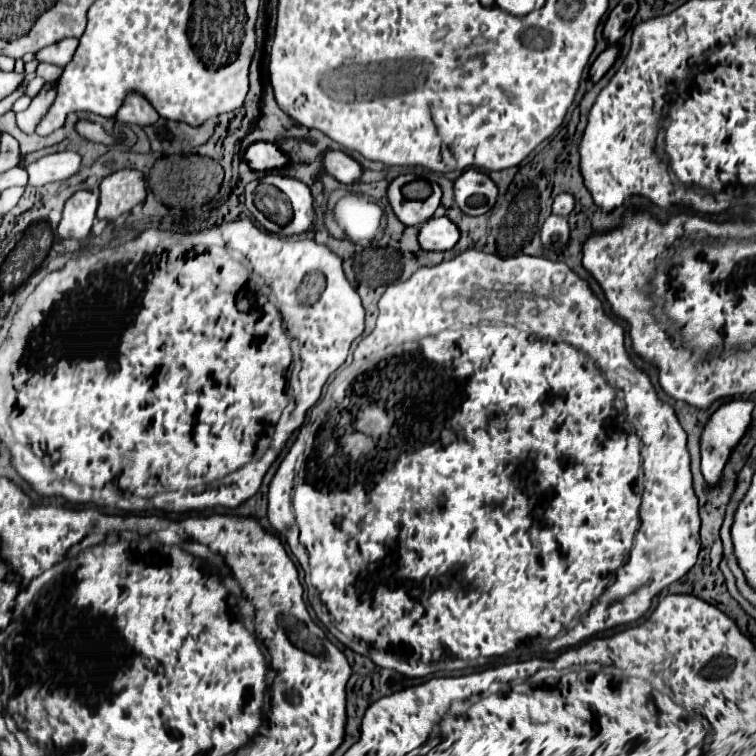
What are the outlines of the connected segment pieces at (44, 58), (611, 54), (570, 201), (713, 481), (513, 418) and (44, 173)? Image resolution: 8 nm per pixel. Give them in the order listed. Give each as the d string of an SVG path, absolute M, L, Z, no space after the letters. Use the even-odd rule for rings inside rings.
M66 38L66 40L60 40L56 44L50 44L48 48L42 48L32 62L25 63L25 73L30 74L36 71L36 68L40 62L46 62L46 64L68 64L72 60L72 54L78 46L78 40L76 38Z
M610 44L610 46L594 60L594 64L592 64L592 68L590 68L590 76L592 76L594 82L598 82L600 78L610 70L610 66L614 64L618 52L620 52L620 44Z
M562 192L554 198L554 204L552 204L552 214L560 214L560 216L568 216L574 208L574 196L568 194L568 192Z
M738 398L738 400L726 402L724 406L720 406L708 420L708 424L702 432L702 474L710 488L716 488L718 482L722 480L722 472L724 472L726 462L730 460L732 450L738 446L738 442L742 440L742 436L746 434L746 430L750 426L752 408L754 408L754 402Z
M466 250L462 254L458 254L456 258L452 258L450 262L442 262L438 266L422 266L418 268L410 280L406 282L394 282L386 288L386 292L382 294L380 302L380 316L376 320L376 328L372 330L370 336L366 336L360 342L358 348L354 350L354 362L348 368L342 368L336 378L332 380L332 384L326 390L326 396L314 406L312 410L312 418L306 426L300 428L298 440L292 444L288 456L282 460L276 476L272 478L270 484L270 492L268 492L268 520L272 524L272 528L282 534L292 550L292 554L304 564L304 568L310 568L308 574L308 586L312 590L318 592L318 600L322 602L322 622L328 626L328 630L346 646L352 648L354 652L360 652L362 656L368 656L374 664L378 664L380 668L390 668L396 670L404 676L410 678L422 678L428 676L432 672L440 672L440 670L454 670L454 668L462 668L462 660L476 660L476 658L492 658L492 656L504 656L512 650L516 650L522 644L532 644L536 652L540 654L548 654L548 652L556 652L560 648L570 648L570 646L578 646L580 642L602 634L606 630L612 630L616 626L624 626L624 624L632 624L636 622L648 608L652 598L666 588L668 584L676 582L678 578L682 578L694 564L700 552L700 518L698 518L698 498L694 494L692 488L692 472L690 472L690 454L686 450L686 432L682 430L674 410L670 404L662 402L650 382L650 378L638 370L632 360L626 354L624 348L624 330L622 326L604 312L602 302L594 296L594 292L588 288L588 284L578 278L564 262L552 262L548 258L542 256L531 256L527 254L516 254L516 256L503 257L494 256L494 254L484 254L484 252L476 252L476 250ZM500 290L508 290L506 294L516 294L518 290L528 292L528 298L536 298L536 310L532 310L532 314L528 314L528 326L534 326L534 330L530 330L526 324L504 324L504 326L496 326L492 320L480 320L476 326L472 328L462 328L462 326L454 326L454 322L464 322L464 318L468 318L468 314L472 314L472 306L476 302L480 302L480 298L488 298L488 294L500 294Z
M72 150L42 156L40 160L26 166L30 186L44 186L48 182L66 180L78 170L80 170L80 154Z

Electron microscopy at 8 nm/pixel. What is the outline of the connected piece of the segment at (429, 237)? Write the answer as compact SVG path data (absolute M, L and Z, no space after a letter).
M430 218L418 232L418 242L422 250L450 250L460 238L460 232L448 218Z

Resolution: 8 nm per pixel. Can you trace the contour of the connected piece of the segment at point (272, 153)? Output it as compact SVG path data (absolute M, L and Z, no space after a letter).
M254 142L244 152L244 162L252 170L274 170L284 168L288 164L288 156L280 152L280 148L272 142Z

